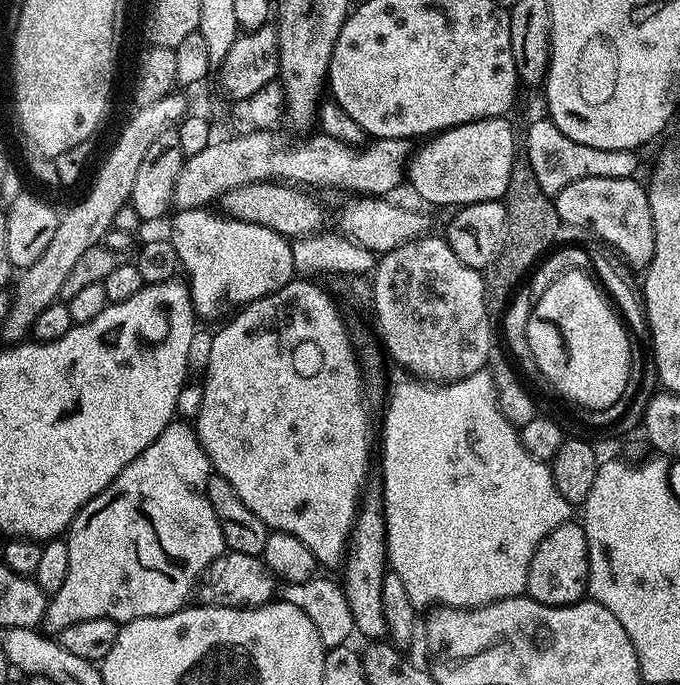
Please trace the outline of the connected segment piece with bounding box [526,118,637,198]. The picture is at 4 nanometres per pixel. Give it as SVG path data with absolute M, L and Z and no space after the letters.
M547 118L536 120L529 126L526 151L528 164L534 170L534 178L538 178L538 186L542 186L542 190L550 198L555 198L562 190L562 186L570 186L570 182L578 182L578 178L632 178L637 175L637 153L633 149L598 150L594 146L582 146L578 142L566 138L566 134L562 134L562 130L558 130L558 126L554 126Z

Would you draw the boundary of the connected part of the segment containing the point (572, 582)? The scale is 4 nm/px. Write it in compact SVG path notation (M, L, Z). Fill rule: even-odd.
M569 522L550 530L550 534L536 544L534 558L530 558L527 595L546 606L566 606L585 599L587 590L588 539L583 523Z

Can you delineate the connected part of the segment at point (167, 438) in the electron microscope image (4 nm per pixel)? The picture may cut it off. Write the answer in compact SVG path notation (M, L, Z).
M176 418L166 426L166 430L162 430L162 434L158 434L158 438L154 438L154 442L150 442L150 446L146 446L146 450L142 450L142 454L138 454L138 458L134 458L134 462L130 462L120 471L118 478L114 478L114 482L110 482L110 486L106 486L106 490L102 490L97 496L90 498L90 502L86 502L86 506L82 506L78 510L78 514L68 525L66 539L70 550L70 567L66 573L66 582L62 582L62 586L57 592L51 593L48 602L46 624L53 628L51 631L58 634L66 626L74 626L74 622L86 622L89 618L110 618L123 626L130 620L147 616L169 616L185 607L191 601L188 600L191 596L193 599L204 572L210 567L213 560L223 556L226 551L220 519L214 514L214 506L210 506L210 498L206 494L208 478L211 475L213 475L212 463L208 461L208 455L198 438L195 427L183 419Z

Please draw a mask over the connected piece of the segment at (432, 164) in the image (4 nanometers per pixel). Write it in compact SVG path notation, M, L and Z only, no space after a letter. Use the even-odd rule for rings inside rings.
M491 116L485 120L472 120L469 124L457 124L454 128L446 128L443 132L437 132L420 148L420 153L413 155L406 164L406 180L412 183L412 188L428 204L452 204L451 206L463 206L474 202L490 202L491 200L504 200L510 186L510 170L516 165L516 136L512 133L512 124L504 116Z

